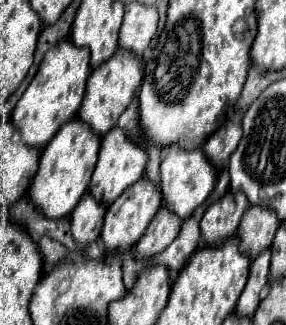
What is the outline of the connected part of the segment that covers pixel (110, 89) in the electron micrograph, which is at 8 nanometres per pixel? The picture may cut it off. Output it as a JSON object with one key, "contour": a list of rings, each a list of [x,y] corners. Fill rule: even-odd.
{"contour":[[[116,50],[110,60],[92,70],[86,82],[86,96],[78,110],[78,120],[88,124],[98,136],[104,136],[110,128],[114,128],[118,116],[128,108],[132,98],[136,96],[142,82],[142,68],[134,54],[126,50]]]}

